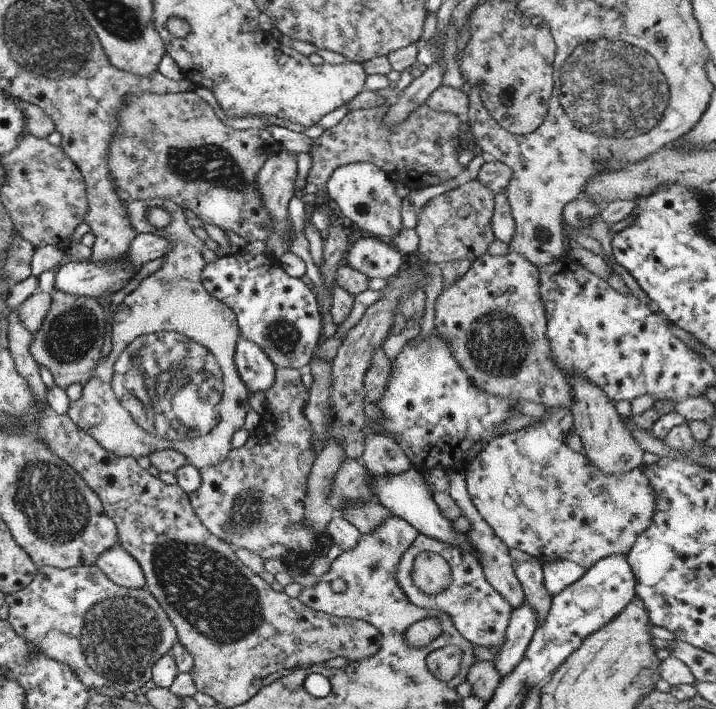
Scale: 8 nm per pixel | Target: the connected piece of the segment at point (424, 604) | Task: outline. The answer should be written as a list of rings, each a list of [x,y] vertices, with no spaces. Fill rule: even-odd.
[[[418,534],[415,540],[409,545],[409,548],[401,554],[397,568],[395,568],[395,580],[401,588],[401,592],[417,608],[425,610],[441,610],[445,612],[455,627],[465,640],[468,640],[474,646],[483,646],[483,648],[496,648],[499,642],[503,642],[503,634],[508,625],[508,620],[512,611],[507,600],[503,598],[486,580],[481,570],[481,565],[476,556],[471,556],[469,552],[463,552],[455,546],[447,546],[435,538],[429,538]],[[421,552],[437,553],[451,570],[451,580],[449,586],[439,592],[437,596],[425,596],[421,590],[411,580],[411,568],[413,568],[414,558]]]

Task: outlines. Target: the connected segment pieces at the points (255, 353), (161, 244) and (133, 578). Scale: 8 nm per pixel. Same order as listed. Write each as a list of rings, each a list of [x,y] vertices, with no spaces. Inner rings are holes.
[[[238,336],[233,360],[235,370],[247,388],[248,394],[265,392],[273,384],[276,367],[257,344]]]
[[[153,233],[136,234],[131,240],[129,248],[126,250],[125,257],[133,266],[143,266],[145,262],[154,258],[165,256],[171,250],[167,238]]]
[[[121,545],[113,546],[113,548],[105,550],[103,554],[99,554],[94,565],[113,584],[121,588],[127,590],[143,590],[146,588],[145,578],[139,564],[121,548]]]

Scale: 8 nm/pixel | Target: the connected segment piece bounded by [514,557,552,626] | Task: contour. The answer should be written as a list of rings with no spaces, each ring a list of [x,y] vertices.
[[[532,557],[531,560],[525,560],[514,567],[514,575],[521,584],[527,604],[537,614],[537,626],[543,624],[545,614],[551,608],[552,599],[543,588],[541,563],[539,559]]]

